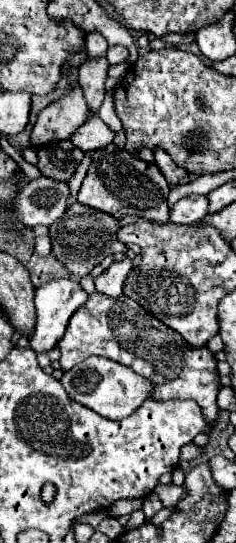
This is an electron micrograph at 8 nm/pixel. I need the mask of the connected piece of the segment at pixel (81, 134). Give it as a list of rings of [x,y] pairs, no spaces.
[[[89,117],[71,137],[69,141],[79,147],[81,151],[95,151],[103,149],[111,143],[115,133],[99,119],[99,117]]]

